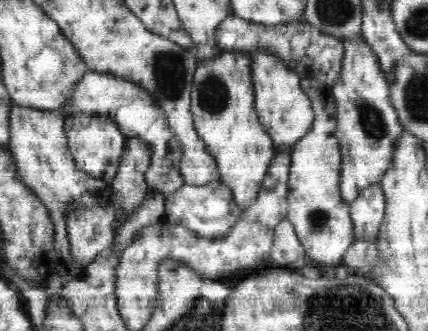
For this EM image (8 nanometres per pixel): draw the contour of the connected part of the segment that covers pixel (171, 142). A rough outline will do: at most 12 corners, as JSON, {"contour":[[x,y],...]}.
{"contour":[[86,71],[62,113],[100,115],[150,144],[146,184],[184,185],[182,144],[156,98],[133,81]]}

